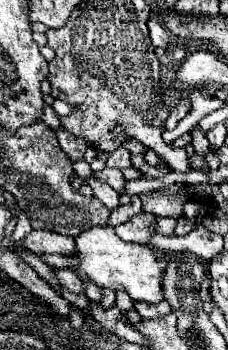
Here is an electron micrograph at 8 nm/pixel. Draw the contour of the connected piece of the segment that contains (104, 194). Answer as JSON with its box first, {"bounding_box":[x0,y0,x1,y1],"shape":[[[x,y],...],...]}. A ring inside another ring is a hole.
{"bounding_box":[84,178,120,210],"shape":[[[88,178],[84,184],[88,184],[88,186],[92,188],[94,196],[96,196],[100,202],[104,202],[110,210],[118,208],[120,196],[118,196],[118,194],[116,194],[116,190],[114,190],[114,188],[110,188],[106,182],[100,182],[100,180],[96,180],[96,178]]]}

